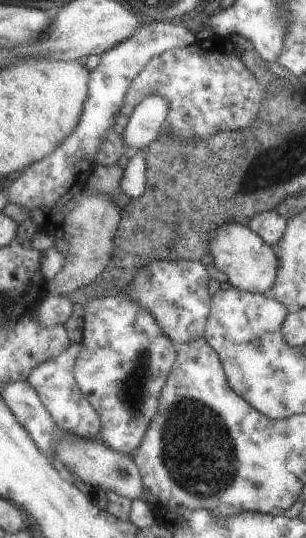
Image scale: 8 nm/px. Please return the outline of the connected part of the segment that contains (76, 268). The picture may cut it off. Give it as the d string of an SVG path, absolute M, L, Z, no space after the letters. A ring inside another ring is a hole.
M85 189L79 195L65 200L60 209L61 222L59 231L68 243L63 267L46 281L46 293L49 296L61 296L78 290L93 281L107 267L113 251L113 233L121 217L120 208L107 199L106 193L87 193Z

